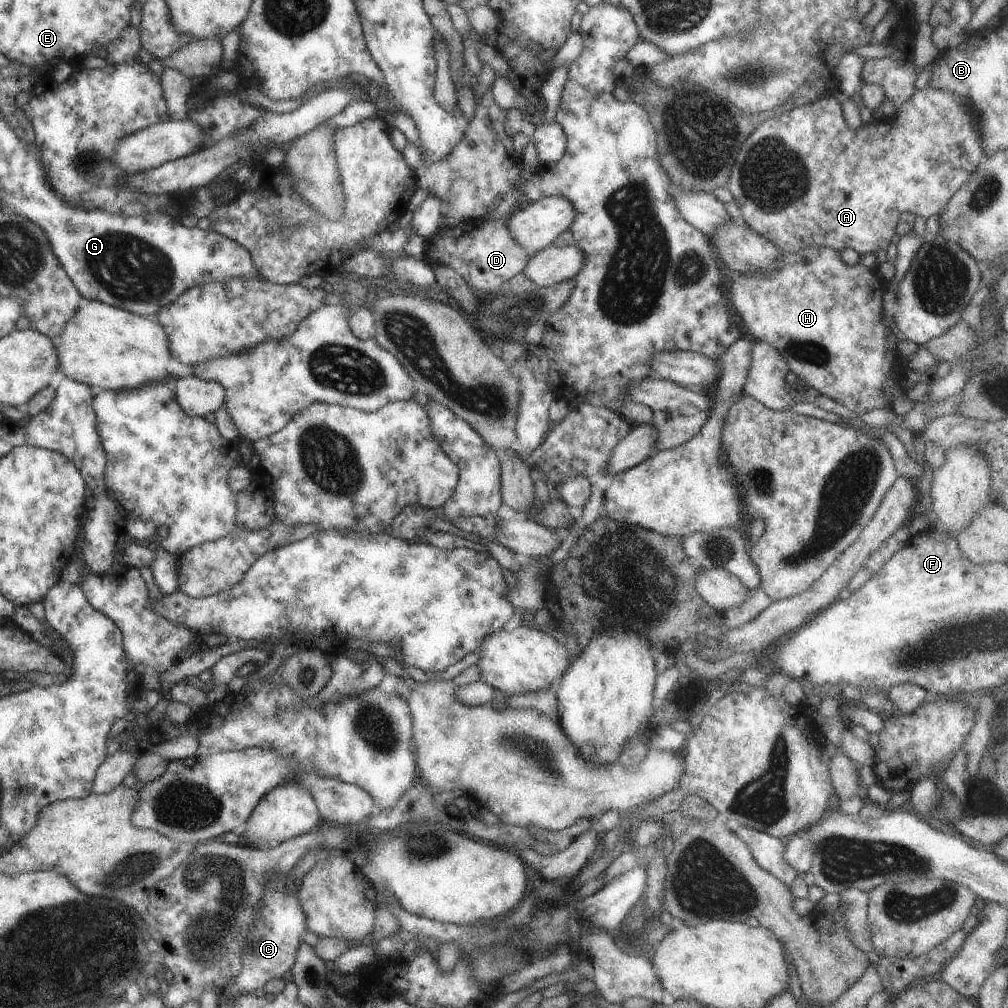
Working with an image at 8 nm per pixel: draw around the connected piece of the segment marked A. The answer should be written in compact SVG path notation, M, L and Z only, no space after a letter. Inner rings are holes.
M923 86L921 90L914 90L913 94L903 104L900 104L895 113L887 120L873 120L861 123L858 128L849 128L841 115L840 102L833 96L817 97L813 102L799 107L790 107L782 110L781 114L772 116L759 123L747 135L743 144L739 147L735 160L730 168L730 173L725 182L725 188L731 193L732 200L739 210L739 221L747 224L752 231L759 236L772 242L779 250L785 252L799 252L805 246L820 246L832 248L840 252L844 248L855 250L860 256L863 254L874 254L877 250L885 250L889 243L894 241L895 224L899 214L911 212L915 216L929 218L939 214L947 200L959 190L959 187L967 180L968 176L975 170L979 161L983 159L983 142L979 140L979 124L976 123L973 114L967 110L963 100L943 88L931 88Z

